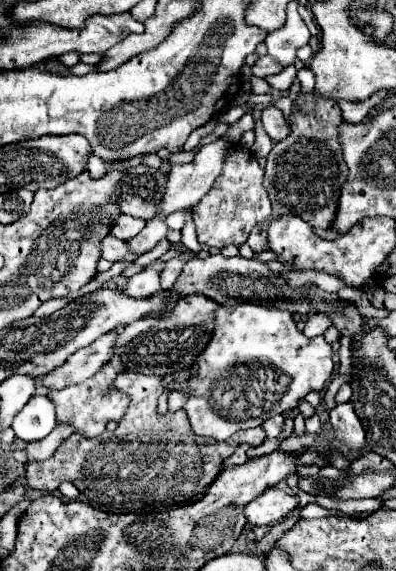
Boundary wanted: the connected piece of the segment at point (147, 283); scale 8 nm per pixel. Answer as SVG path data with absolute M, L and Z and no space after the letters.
M161 259L147 265L141 273L137 273L129 279L129 285L125 287L125 293L133 295L133 297L149 297L151 293L157 293L161 289L163 267L165 267L165 261L161 261Z

